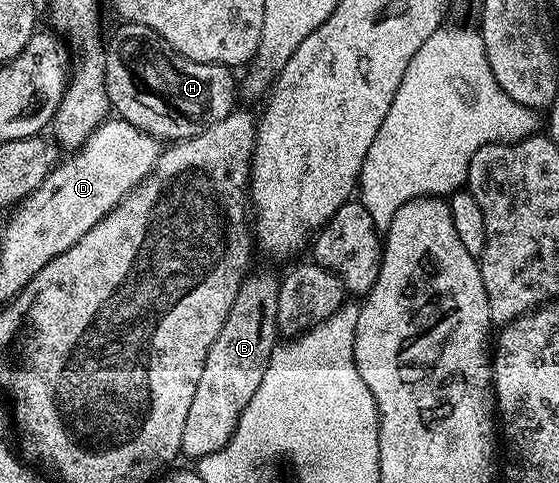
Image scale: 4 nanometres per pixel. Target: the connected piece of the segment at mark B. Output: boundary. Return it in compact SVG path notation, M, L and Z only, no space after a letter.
M254 273L243 278L237 291L237 299L233 299L233 307L229 307L229 315L225 315L225 323L207 352L201 380L197 383L193 403L189 406L189 415L185 419L185 431L181 435L181 453L184 458L187 456L210 459L226 450L245 407L249 407L249 399L253 399L257 386L265 376L265 367L269 367L271 352L277 344L275 316L280 278L271 273Z

